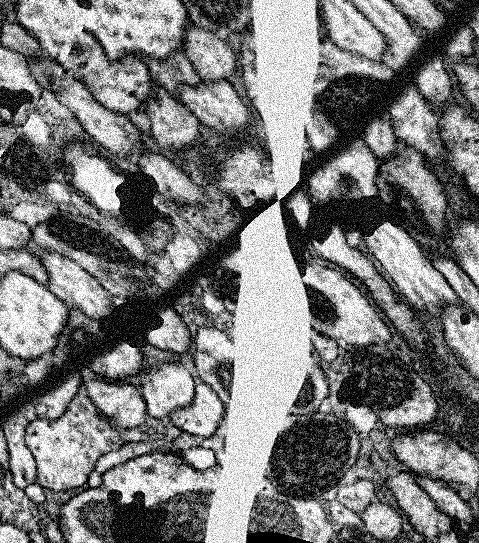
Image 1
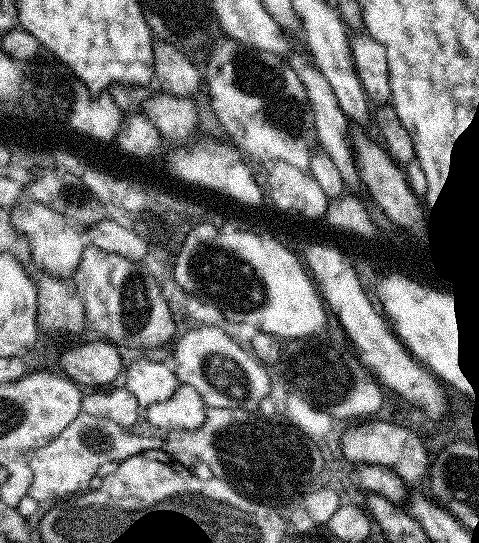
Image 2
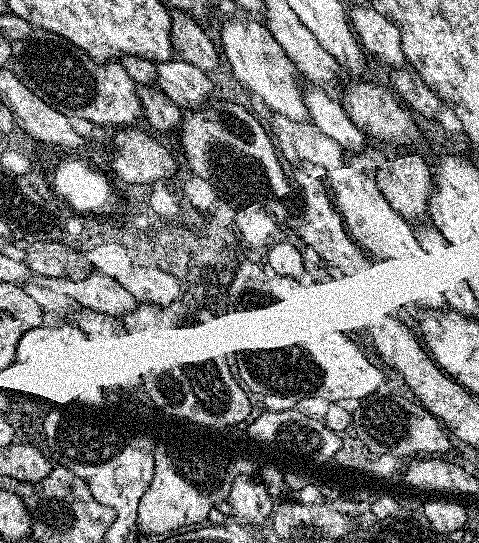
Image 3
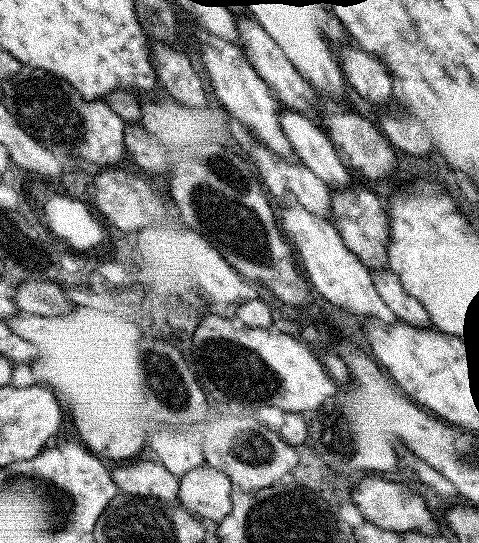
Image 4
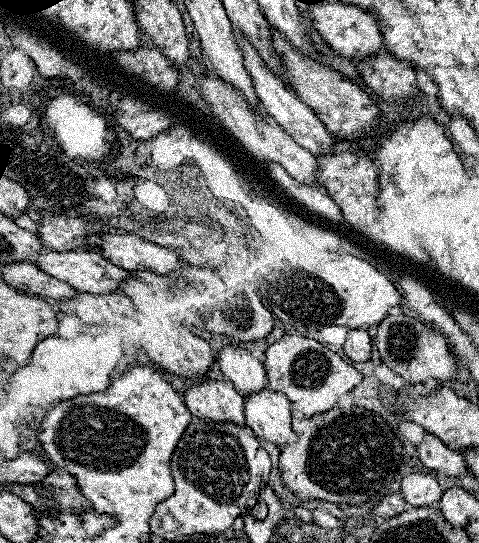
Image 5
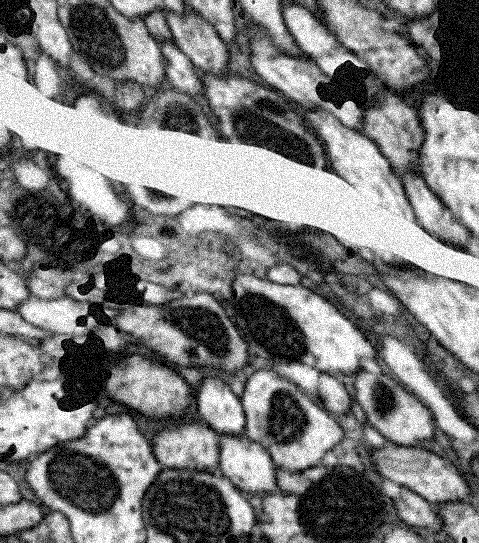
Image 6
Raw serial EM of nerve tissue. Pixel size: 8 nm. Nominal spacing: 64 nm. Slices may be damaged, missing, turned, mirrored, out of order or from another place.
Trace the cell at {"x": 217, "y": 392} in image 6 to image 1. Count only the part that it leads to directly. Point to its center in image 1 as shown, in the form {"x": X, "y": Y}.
{"x": 167, "y": 387}

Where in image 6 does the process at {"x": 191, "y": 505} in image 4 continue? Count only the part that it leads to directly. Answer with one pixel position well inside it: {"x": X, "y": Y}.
{"x": 241, "y": 462}

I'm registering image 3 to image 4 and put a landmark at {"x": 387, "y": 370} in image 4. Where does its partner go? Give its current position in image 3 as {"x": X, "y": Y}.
{"x": 431, "y": 354}

